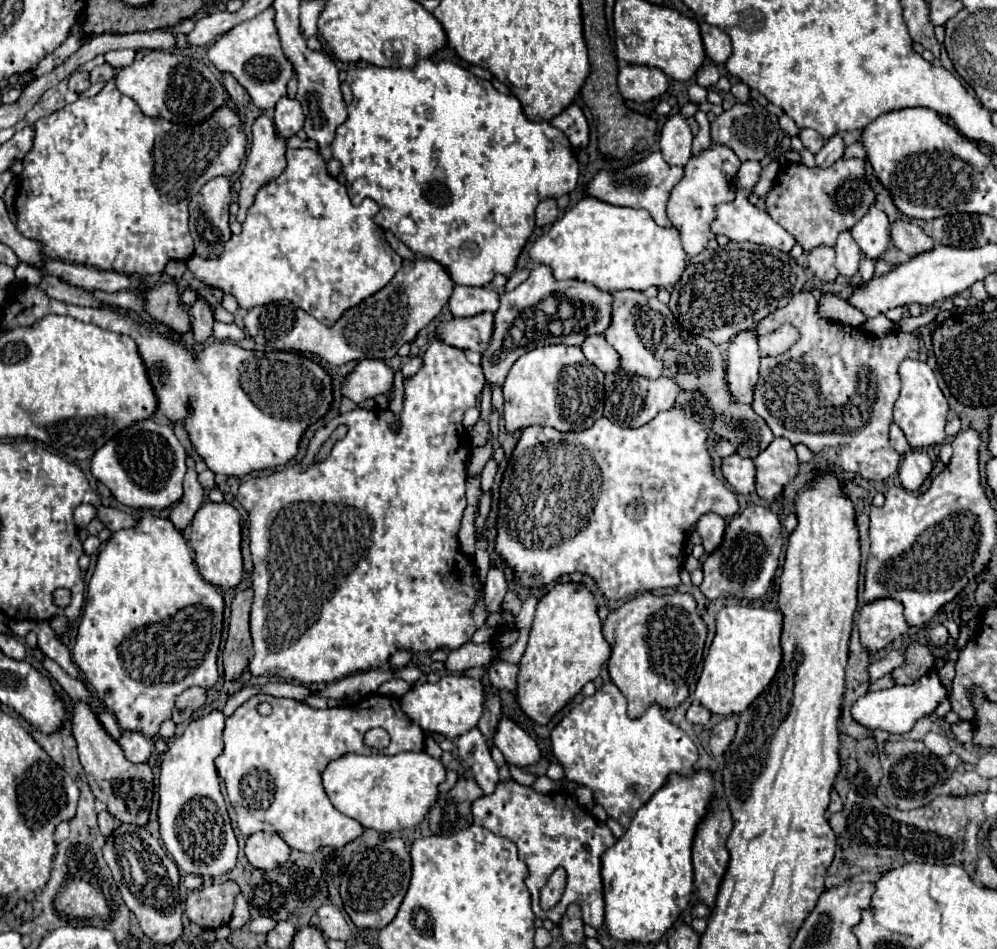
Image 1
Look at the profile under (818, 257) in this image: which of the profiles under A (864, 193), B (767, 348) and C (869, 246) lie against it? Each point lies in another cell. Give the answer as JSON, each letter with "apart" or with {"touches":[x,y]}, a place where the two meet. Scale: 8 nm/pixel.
{"A":{"touches":[820,246]},"B":"apart","C":"apart"}

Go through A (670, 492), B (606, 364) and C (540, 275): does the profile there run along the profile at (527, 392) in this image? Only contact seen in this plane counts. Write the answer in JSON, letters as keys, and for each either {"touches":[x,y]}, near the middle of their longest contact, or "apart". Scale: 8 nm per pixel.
{"A":{"touches":[562,430]},"B":{"touches":[591,362]},"C":{"touches":[531,350]}}

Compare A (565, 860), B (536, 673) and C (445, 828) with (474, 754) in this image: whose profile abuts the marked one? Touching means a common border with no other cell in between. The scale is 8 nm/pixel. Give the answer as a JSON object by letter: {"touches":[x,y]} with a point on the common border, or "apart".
{"A":{"touches":[494,788]},"B":"apart","C":{"touches":[479,786]}}

